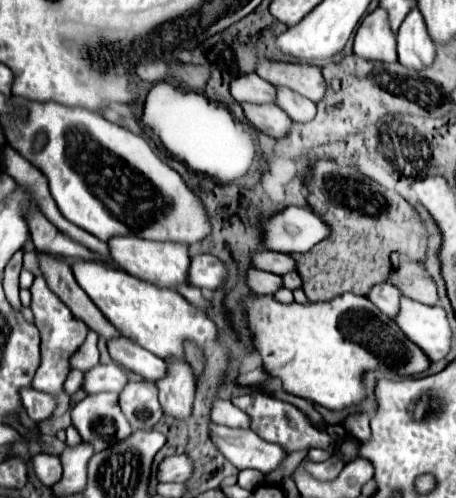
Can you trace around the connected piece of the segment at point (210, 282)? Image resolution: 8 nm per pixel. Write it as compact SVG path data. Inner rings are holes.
M196 254L196 256L192 256L188 280L196 288L218 290L228 280L228 268L220 258L212 256L212 254Z

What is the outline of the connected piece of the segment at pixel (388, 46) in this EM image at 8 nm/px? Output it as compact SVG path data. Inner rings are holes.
M376 8L362 20L354 36L354 54L372 62L396 60L396 38L390 32L388 16L382 8Z

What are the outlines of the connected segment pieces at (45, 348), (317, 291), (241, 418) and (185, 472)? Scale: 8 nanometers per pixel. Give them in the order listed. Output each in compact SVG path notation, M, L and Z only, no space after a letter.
M36 276L34 278L34 284L32 284L30 292L32 292L30 308L34 312L34 322L36 322L36 328L40 330L40 338L42 338L42 344L40 344L40 348L42 348L42 362L40 362L40 366L36 370L36 376L32 380L32 388L54 396L56 408L54 408L50 418L58 418L70 408L70 396L64 392L64 380L66 380L66 376L70 372L68 360L78 350L78 346L84 342L84 338L88 334L88 326L82 320L74 318L70 308L48 288L44 276Z
M318 160L306 188L310 208L332 228L330 238L316 244L310 252L292 254L310 302L328 302L342 292L366 296L372 286L388 280L392 272L392 252L402 252L414 262L426 258L428 232L418 212L400 194L384 190L356 168L340 168L336 162Z
M216 400L210 416L216 424L228 426L228 428L250 430L250 416L246 412L242 412L240 408L236 408L230 400Z
M170 456L164 458L158 466L158 480L160 482L186 482L192 476L194 462L190 456Z

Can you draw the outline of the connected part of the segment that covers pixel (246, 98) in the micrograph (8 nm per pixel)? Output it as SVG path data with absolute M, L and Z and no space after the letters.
M246 74L230 82L230 94L238 102L250 104L276 104L276 88L262 80L258 74Z

